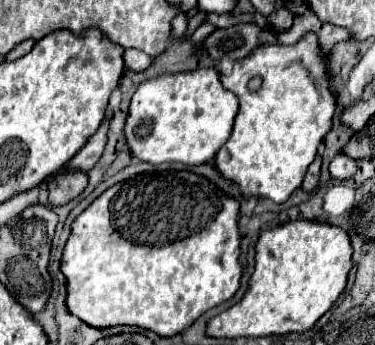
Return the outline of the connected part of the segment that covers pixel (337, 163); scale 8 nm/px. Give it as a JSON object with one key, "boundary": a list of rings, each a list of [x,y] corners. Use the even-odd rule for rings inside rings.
{"boundary":[[[338,154],[332,162],[330,162],[330,174],[334,180],[348,180],[356,174],[358,166],[356,166],[356,160],[348,158],[346,154]]]}

